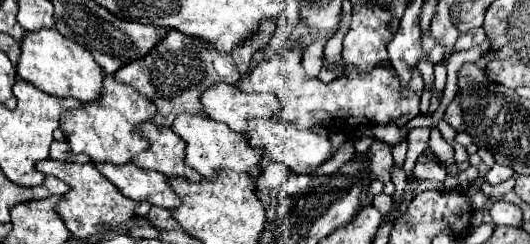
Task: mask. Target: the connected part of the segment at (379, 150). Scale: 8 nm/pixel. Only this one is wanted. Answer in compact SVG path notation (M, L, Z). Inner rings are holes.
M373 142L371 148L367 150L367 158L371 162L371 178L383 182L383 192L393 196L395 184L391 182L391 166L393 166L393 156L391 156L391 146L385 142Z

